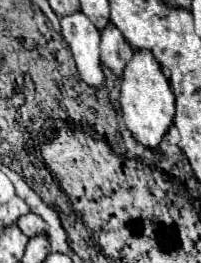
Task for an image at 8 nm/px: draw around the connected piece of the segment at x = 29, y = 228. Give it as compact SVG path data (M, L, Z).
M27 213L27 215L21 215L17 219L17 227L27 235L27 237L33 237L37 233L43 233L45 229L45 221L41 217L37 217L35 213Z

